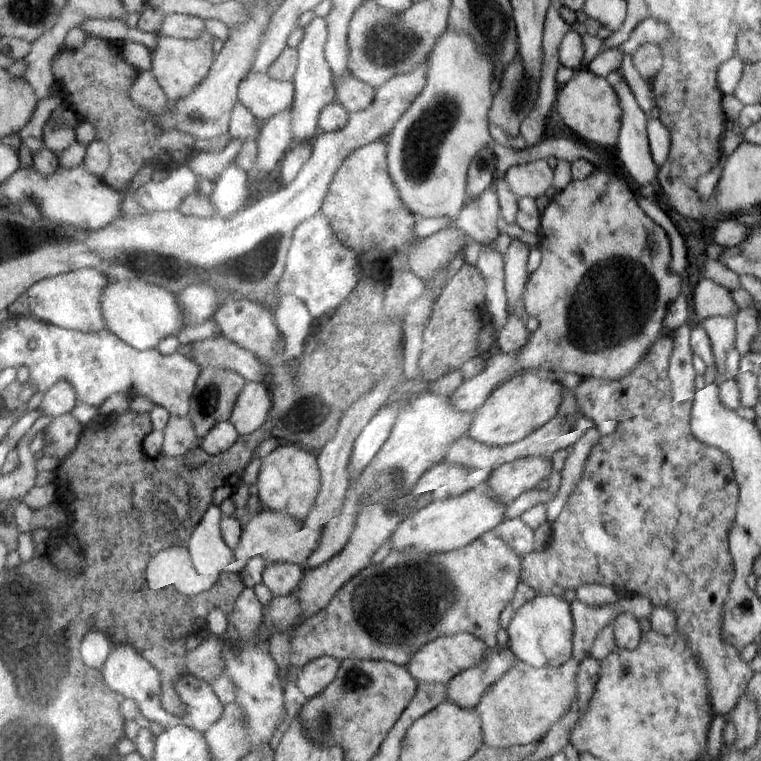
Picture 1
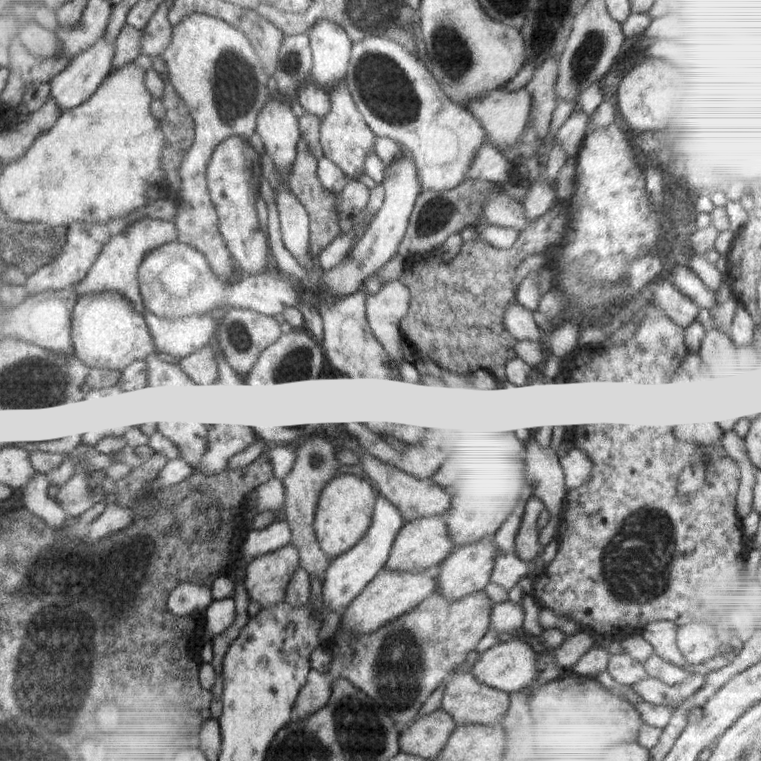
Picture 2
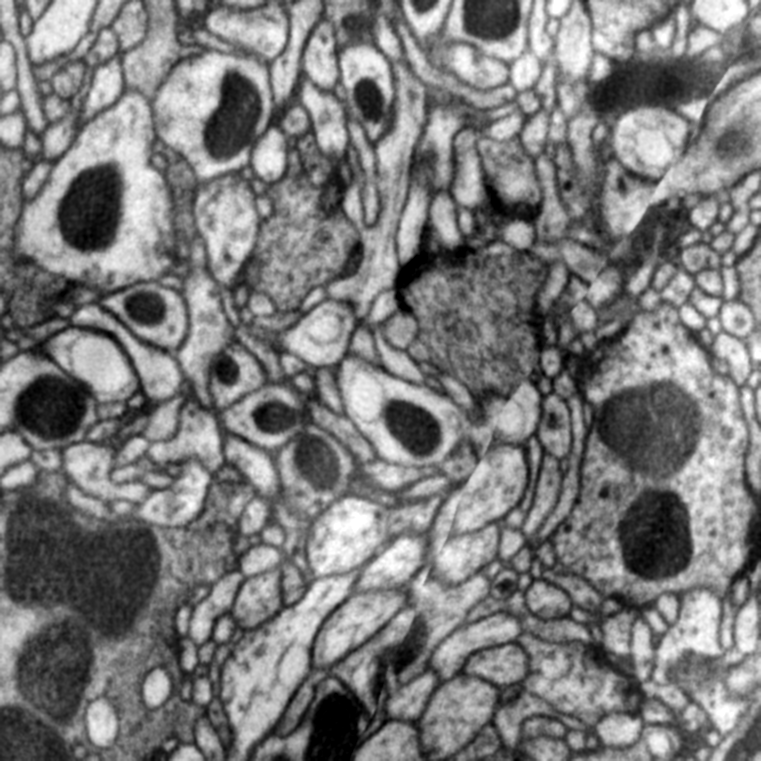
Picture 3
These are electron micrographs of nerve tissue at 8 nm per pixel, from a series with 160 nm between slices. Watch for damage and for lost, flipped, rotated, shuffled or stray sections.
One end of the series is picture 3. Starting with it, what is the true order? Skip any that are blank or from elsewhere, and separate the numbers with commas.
3, 2, 1

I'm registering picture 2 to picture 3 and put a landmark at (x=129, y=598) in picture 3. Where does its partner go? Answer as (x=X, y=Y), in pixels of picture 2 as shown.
(x=136, y=597)

